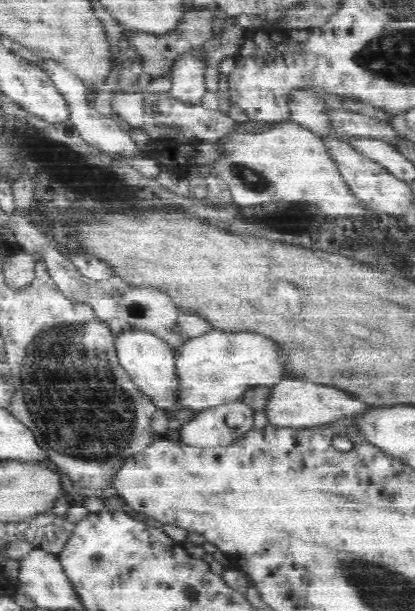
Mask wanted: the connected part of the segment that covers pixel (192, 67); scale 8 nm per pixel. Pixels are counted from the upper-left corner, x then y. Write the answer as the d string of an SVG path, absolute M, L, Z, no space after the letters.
M191 53L181 56L173 65L172 84L169 92L178 101L190 105L201 103L206 93L204 86L204 64L200 55Z

